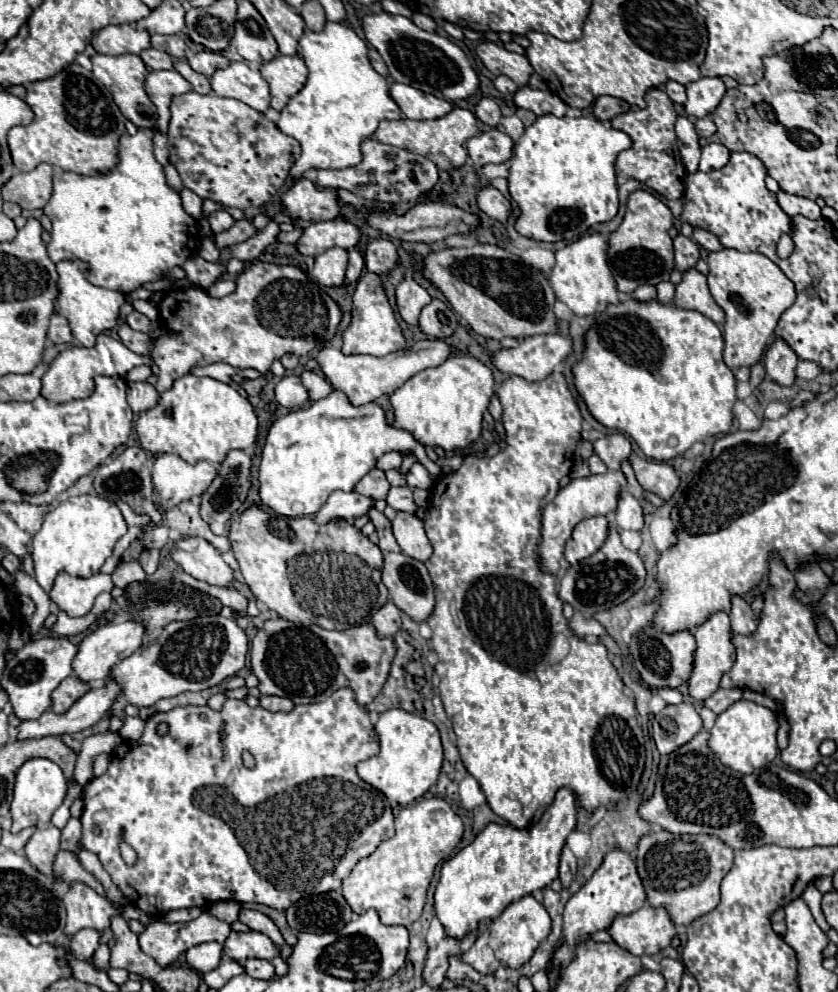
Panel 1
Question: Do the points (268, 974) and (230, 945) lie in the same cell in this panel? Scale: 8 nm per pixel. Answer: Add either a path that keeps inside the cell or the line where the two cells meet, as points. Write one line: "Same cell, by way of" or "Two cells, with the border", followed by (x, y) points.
Two cells, with the border (243, 965), (246, 963), (246, 960), (252, 958), (266, 959), (270, 961)

